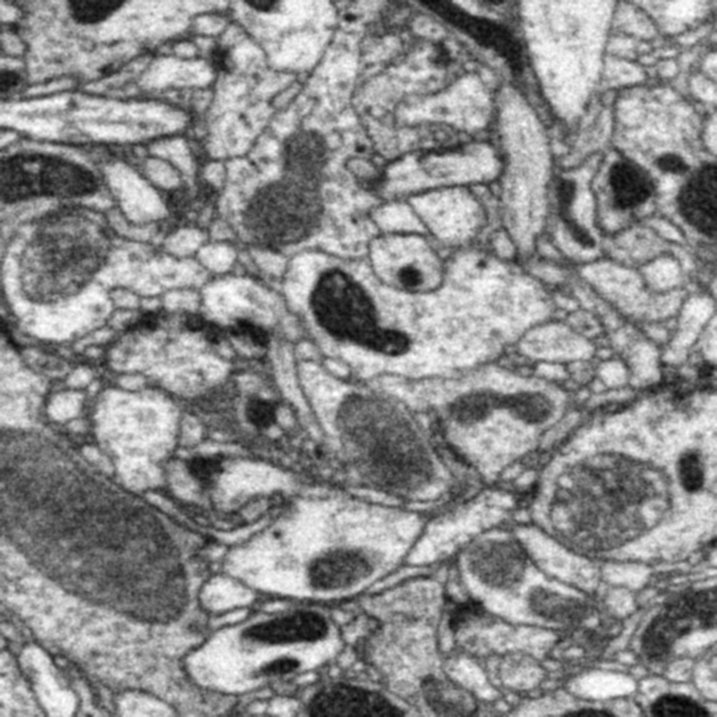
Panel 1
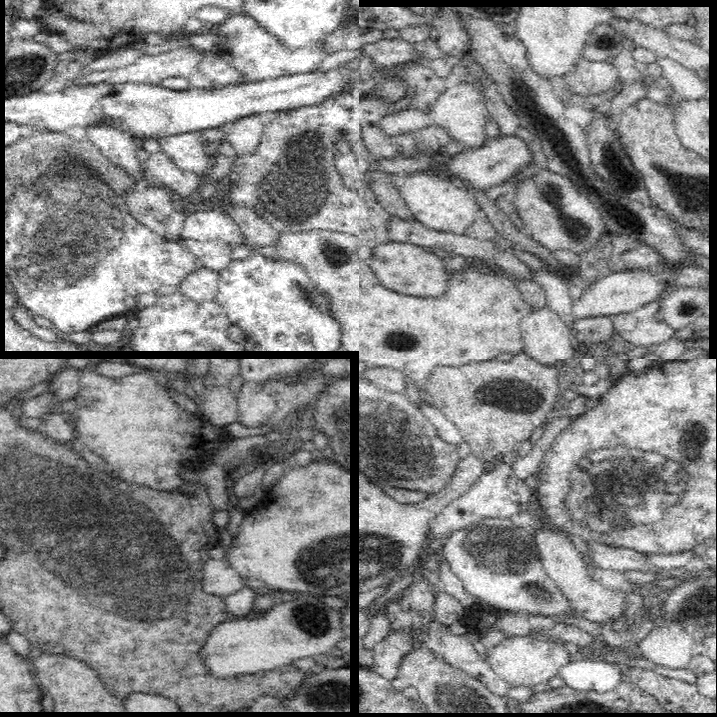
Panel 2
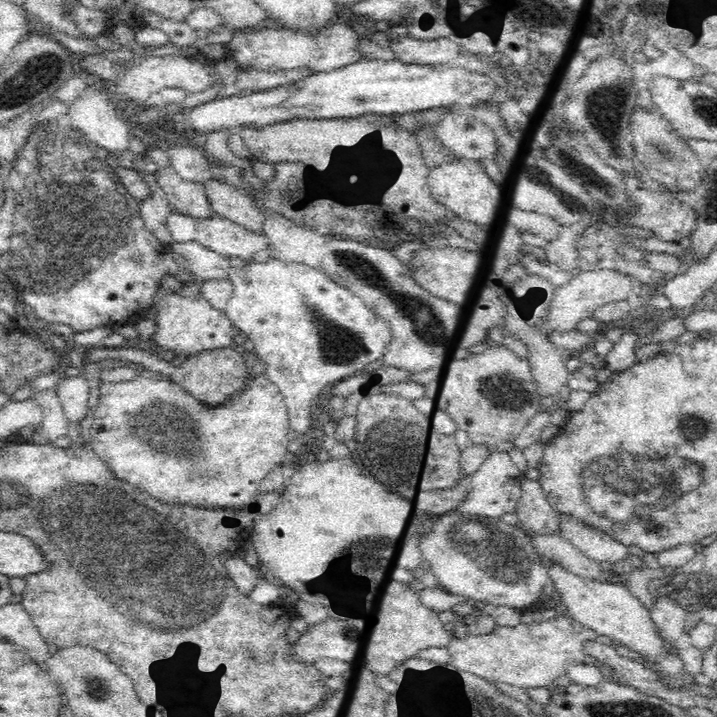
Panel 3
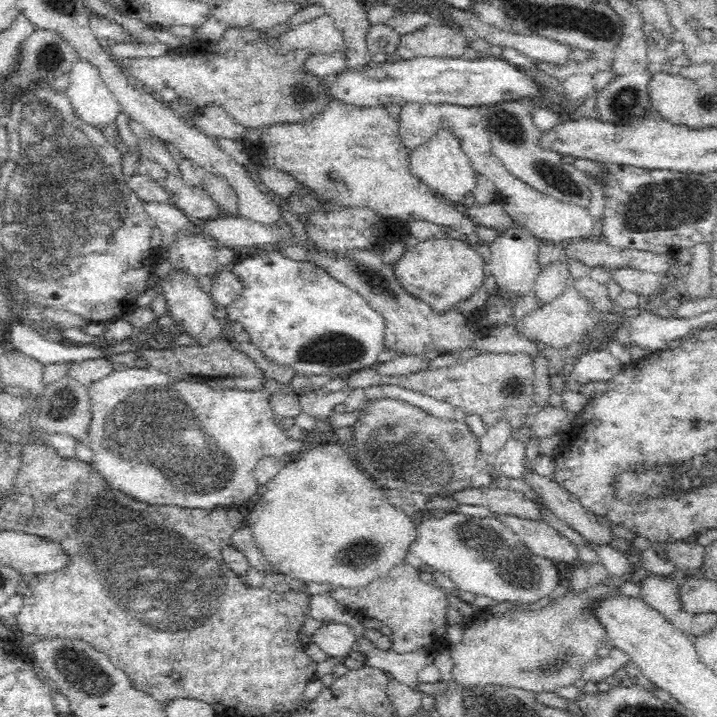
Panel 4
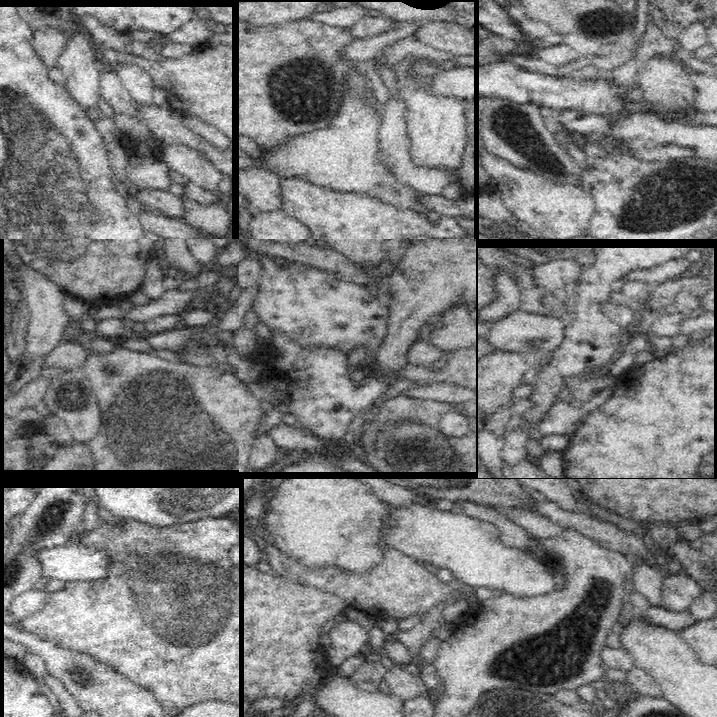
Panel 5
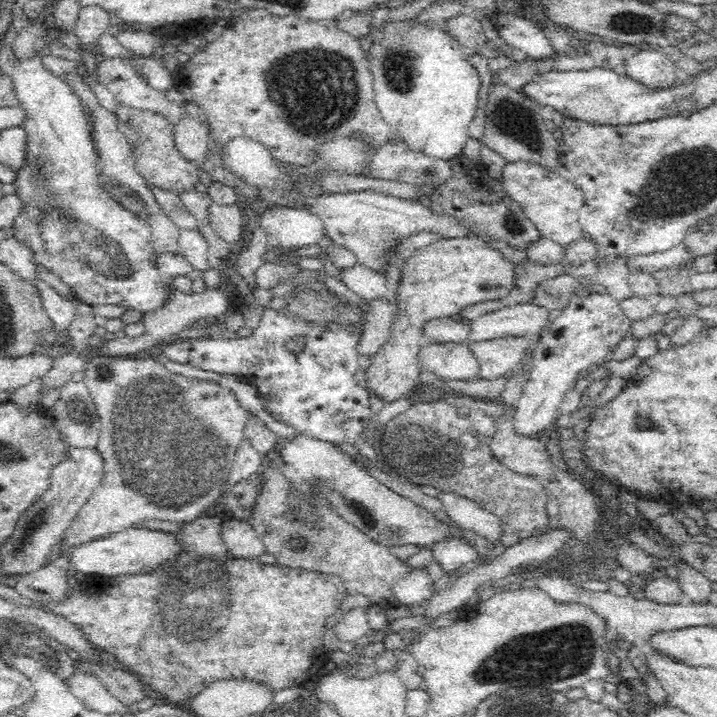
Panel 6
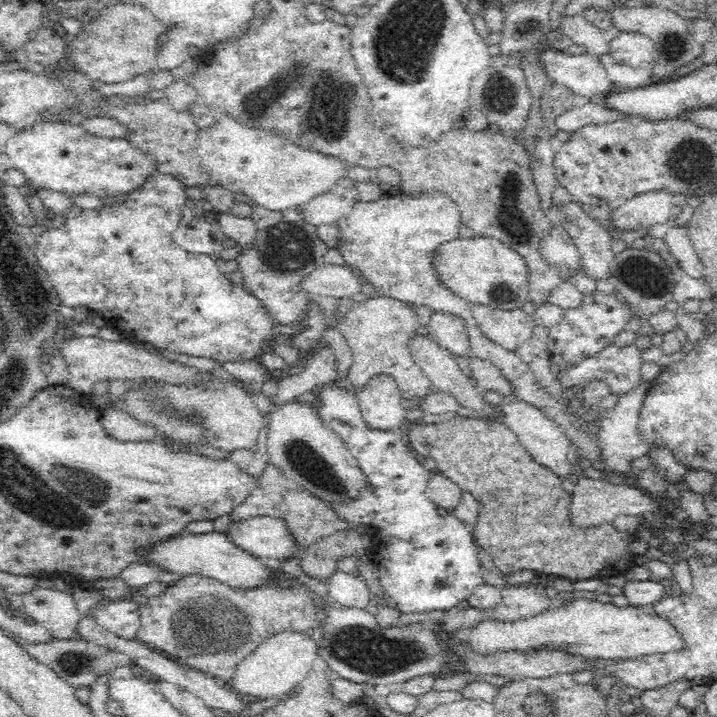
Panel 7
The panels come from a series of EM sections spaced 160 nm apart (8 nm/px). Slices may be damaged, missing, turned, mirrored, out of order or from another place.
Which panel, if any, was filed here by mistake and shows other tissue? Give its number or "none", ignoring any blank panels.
none

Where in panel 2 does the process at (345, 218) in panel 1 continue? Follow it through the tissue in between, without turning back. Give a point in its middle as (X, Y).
(291, 181)

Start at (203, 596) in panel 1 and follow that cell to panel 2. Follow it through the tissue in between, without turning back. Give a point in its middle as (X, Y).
(219, 579)

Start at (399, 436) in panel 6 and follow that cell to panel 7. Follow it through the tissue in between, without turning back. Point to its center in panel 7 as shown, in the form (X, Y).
(524, 521)

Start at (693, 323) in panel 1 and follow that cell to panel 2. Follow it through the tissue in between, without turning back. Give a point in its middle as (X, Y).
(685, 304)

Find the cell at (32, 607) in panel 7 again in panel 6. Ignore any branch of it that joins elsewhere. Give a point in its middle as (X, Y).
(168, 442)

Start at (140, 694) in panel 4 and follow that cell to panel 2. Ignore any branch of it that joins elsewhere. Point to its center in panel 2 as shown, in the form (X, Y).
(80, 701)

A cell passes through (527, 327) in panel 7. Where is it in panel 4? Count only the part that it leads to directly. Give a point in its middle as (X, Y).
(493, 386)

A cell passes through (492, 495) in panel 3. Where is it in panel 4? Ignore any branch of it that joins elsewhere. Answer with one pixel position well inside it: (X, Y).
(510, 460)

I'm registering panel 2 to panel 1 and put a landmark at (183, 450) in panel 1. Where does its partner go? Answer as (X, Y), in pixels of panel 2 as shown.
(174, 445)

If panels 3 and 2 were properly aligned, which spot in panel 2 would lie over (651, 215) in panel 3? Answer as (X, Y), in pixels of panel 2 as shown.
(652, 224)

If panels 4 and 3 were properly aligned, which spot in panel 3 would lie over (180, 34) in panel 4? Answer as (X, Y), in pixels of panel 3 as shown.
(183, 35)

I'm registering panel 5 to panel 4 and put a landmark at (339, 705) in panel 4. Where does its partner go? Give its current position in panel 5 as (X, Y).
(344, 706)

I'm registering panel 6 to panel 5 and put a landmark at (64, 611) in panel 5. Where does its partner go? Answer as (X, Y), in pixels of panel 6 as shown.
(61, 602)

